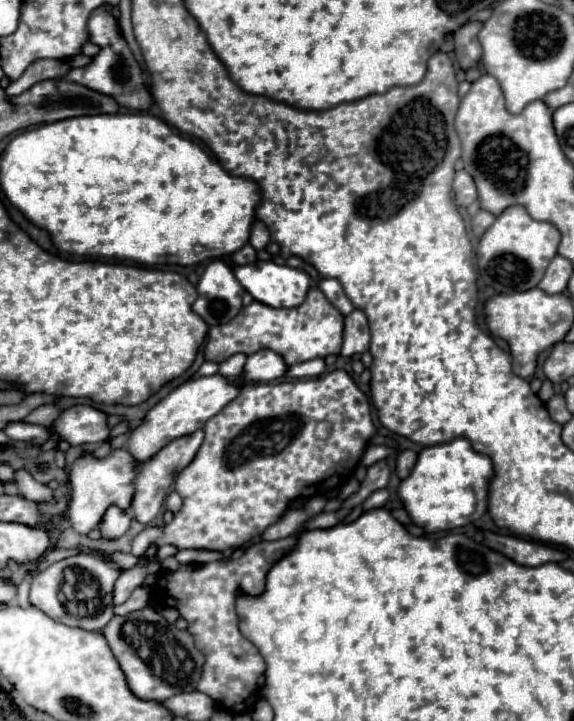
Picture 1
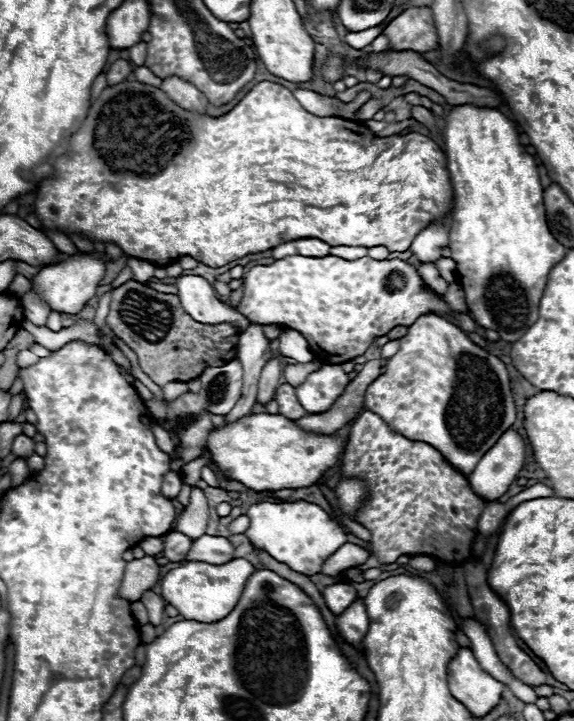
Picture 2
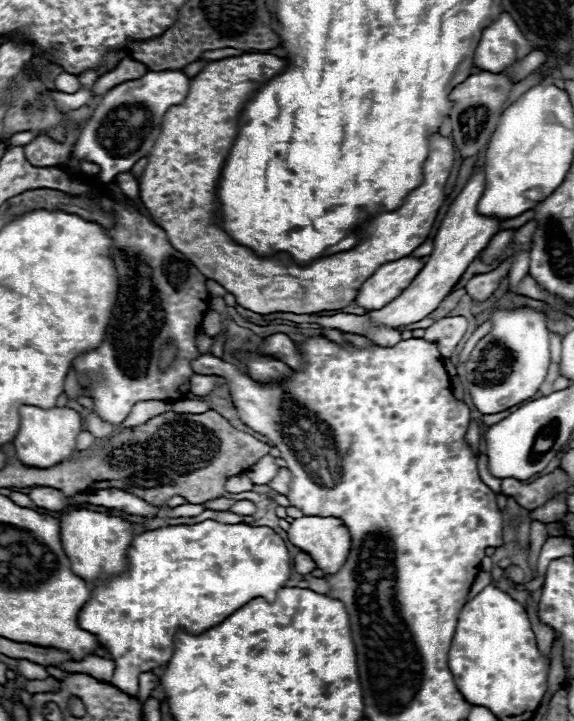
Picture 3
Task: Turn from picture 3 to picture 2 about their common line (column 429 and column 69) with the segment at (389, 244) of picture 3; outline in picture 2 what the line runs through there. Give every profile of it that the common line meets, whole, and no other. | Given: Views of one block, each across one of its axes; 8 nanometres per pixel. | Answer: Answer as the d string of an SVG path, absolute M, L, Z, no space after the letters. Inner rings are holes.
M124 80L120 84L104 88L102 94L92 102L84 124L74 134L74 138L70 138L70 150L72 152L68 156L58 158L56 176L44 180L38 188L34 212L42 224L42 230L78 234L96 242L112 242L126 256L148 260L154 266L170 266L178 258L190 256L210 268L220 268L232 260L244 258L248 254L266 252L282 242L298 238L318 238L322 242L330 242L330 246L366 246L366 248L386 246L390 252L404 252L410 248L414 236L422 232L432 220L446 214L446 210L452 204L452 184L446 168L446 156L434 140L410 132L410 134L392 134L386 138L370 136L370 140L364 146L362 122L342 120L334 116L328 118L314 116L298 104L298 100L292 96L288 88L268 80L256 84L230 112L216 118L180 108L160 88L136 80Z

